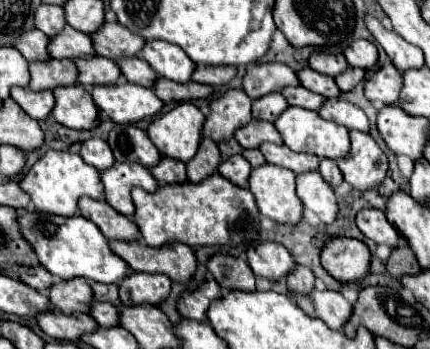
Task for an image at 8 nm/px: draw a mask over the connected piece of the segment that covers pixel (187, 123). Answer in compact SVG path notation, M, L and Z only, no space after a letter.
M182 102L156 118L148 128L148 136L162 156L190 162L200 146L204 120L206 116L194 104Z

